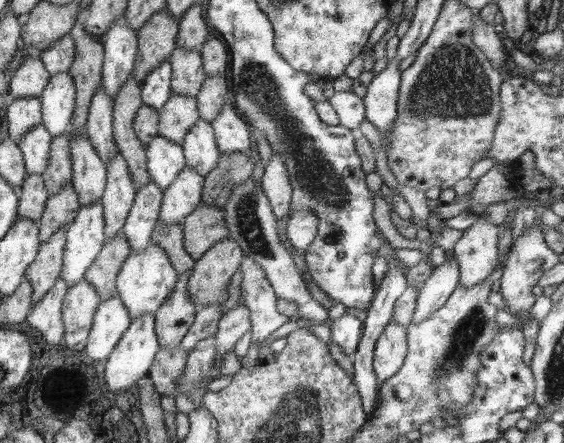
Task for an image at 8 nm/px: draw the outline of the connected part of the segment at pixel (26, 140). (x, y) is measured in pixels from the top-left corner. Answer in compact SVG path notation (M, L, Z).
M44 124L36 125L30 133L26 133L17 145L24 153L25 168L29 174L46 172L49 167L49 152L53 144L53 135Z

